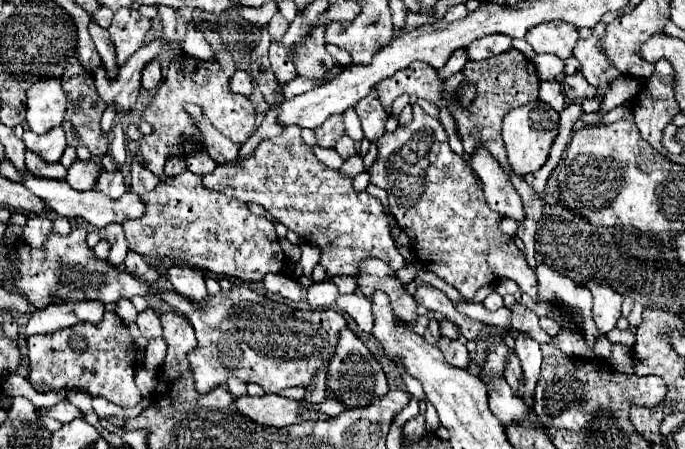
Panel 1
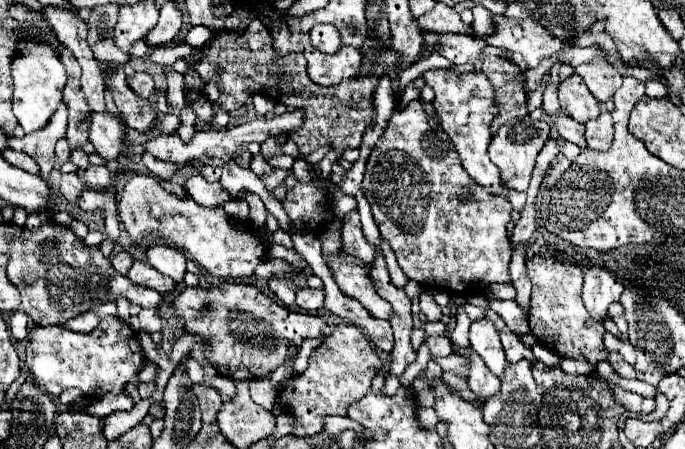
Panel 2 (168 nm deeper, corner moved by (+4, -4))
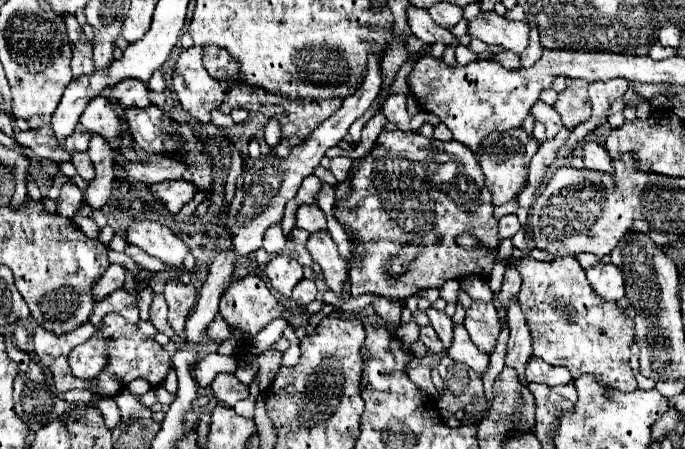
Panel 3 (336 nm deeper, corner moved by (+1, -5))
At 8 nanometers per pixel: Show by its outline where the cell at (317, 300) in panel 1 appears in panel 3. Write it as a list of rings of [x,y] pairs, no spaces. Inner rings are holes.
[[[303,278],[297,286],[295,286],[295,292],[293,292],[293,300],[297,302],[297,306],[307,306],[315,300],[317,296],[317,288],[315,288],[315,282],[309,280],[309,278]]]

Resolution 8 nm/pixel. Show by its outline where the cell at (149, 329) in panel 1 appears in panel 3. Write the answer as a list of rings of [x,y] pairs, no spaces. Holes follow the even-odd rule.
[[[155,294],[149,316],[151,316],[151,324],[157,328],[157,332],[161,332],[161,334],[165,334],[169,338],[175,338],[175,332],[167,322],[167,304],[165,304],[161,294]]]

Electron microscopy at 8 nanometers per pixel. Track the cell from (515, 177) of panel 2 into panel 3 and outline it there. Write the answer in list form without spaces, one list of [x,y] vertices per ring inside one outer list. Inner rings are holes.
[[[519,126],[505,132],[491,132],[487,140],[483,140],[483,148],[479,152],[479,164],[485,174],[487,188],[493,194],[493,204],[505,204],[519,196],[519,192],[525,188],[527,182],[527,170],[525,170],[525,144],[529,142],[529,134]]]

